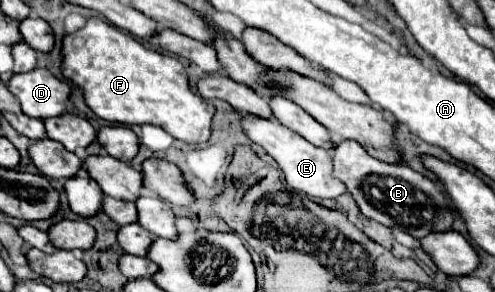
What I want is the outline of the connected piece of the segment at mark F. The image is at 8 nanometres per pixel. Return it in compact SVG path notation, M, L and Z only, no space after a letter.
M91 17L87 25L63 39L63 65L61 71L67 79L71 79L77 87L85 91L85 101L91 111L109 121L119 125L157 125L163 127L169 135L183 143L199 145L205 143L211 135L211 119L215 115L215 107L205 103L205 99L197 97L189 87L189 77L181 61L169 55L161 55L157 51L145 49L137 39L123 33L111 23L105 23L99 17Z

